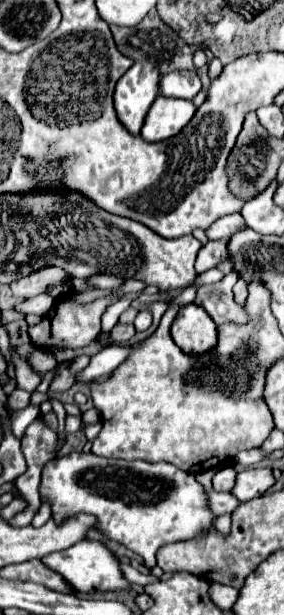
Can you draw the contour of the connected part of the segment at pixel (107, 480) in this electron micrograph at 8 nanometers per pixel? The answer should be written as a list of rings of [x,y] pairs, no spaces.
[[[69,453],[65,457],[57,457],[43,467],[41,473],[41,497],[49,499],[53,505],[55,521],[65,517],[73,517],[77,513],[91,513],[99,519],[97,529],[113,541],[123,543],[137,555],[145,559],[147,567],[155,567],[155,553],[161,545],[179,543],[189,539],[199,539],[213,525],[217,515],[209,509],[207,491],[201,483],[197,483],[193,473],[179,471],[171,463],[149,463],[149,461],[125,461],[125,459],[105,459],[93,453]]]

